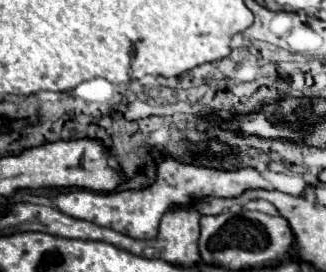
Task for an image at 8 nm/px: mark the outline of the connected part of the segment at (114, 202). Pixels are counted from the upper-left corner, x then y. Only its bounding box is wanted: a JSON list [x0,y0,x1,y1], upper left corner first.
[55,158,271,240]

